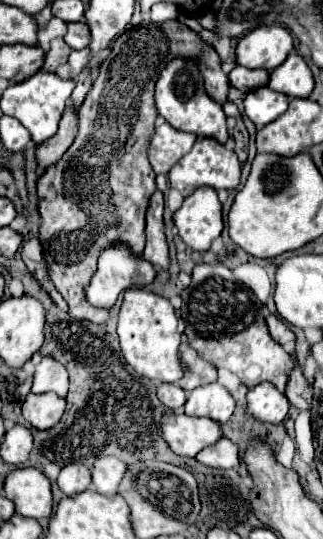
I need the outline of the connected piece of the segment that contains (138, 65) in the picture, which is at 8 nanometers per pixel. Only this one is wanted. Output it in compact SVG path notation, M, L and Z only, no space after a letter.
M165 21L165 23L147 23L139 27L127 29L119 39L115 39L111 47L111 57L103 61L99 67L99 77L93 83L93 89L85 97L81 111L79 111L79 131L73 141L73 145L65 151L63 159L55 163L55 167L49 167L45 175L37 181L37 195L39 195L39 215L41 215L41 227L39 227L39 241L43 247L47 273L57 291L63 295L63 299L69 305L69 315L75 319L87 319L95 323L103 323L109 319L109 311L101 311L91 307L85 301L83 287L89 283L89 279L97 271L97 259L101 251L105 251L111 245L127 243L133 255L141 257L145 247L145 211L149 205L149 197L153 195L155 187L155 173L151 171L151 165L147 161L145 147L149 145L149 135L153 131L153 121L157 117L155 109L155 83L159 73L163 71L165 63L169 63L173 57L191 57L203 53L203 79L205 79L205 91L209 97L213 97L217 103L229 101L229 79L221 71L219 55L215 49L207 47L195 31L191 31L187 25L179 21Z

